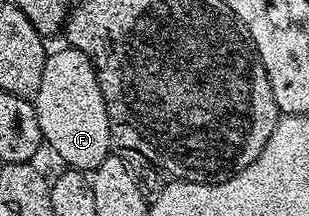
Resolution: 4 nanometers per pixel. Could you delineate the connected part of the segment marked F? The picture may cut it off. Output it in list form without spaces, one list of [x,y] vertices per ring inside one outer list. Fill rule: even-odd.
[[[69,47],[58,49],[55,53],[53,50],[44,63],[44,76],[40,79],[40,91],[32,100],[40,123],[42,140],[48,149],[51,149],[63,161],[63,166],[79,171],[93,171],[98,168],[100,163],[104,163],[106,157],[111,156],[110,127],[112,118],[106,109],[104,95],[100,91],[100,83],[94,65],[86,53]]]

